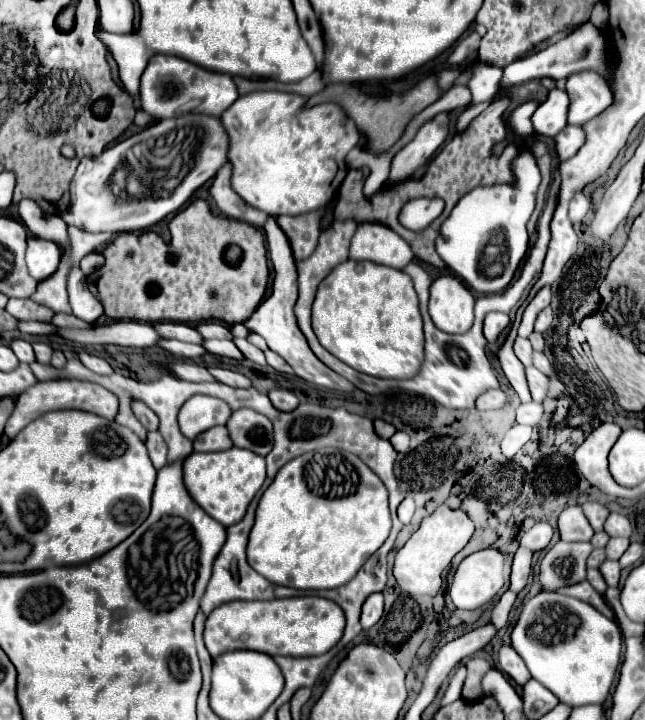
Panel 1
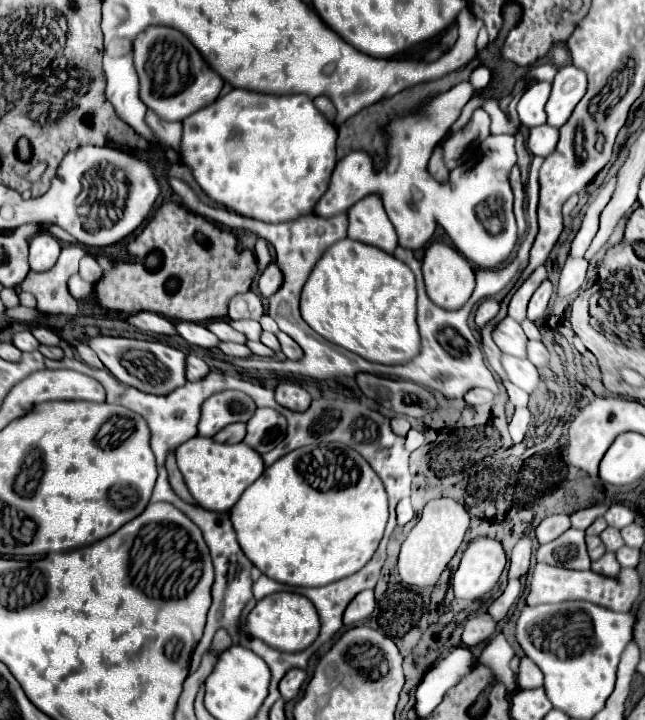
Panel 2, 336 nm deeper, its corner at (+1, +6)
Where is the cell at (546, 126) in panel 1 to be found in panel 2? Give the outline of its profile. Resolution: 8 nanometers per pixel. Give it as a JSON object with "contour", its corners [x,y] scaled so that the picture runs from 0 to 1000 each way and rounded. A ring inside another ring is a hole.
{"contour":[[[829,114],[817,122],[802,144],[802,158],[811,175],[826,178],[845,172],[845,142],[851,139],[854,117],[851,114]]]}

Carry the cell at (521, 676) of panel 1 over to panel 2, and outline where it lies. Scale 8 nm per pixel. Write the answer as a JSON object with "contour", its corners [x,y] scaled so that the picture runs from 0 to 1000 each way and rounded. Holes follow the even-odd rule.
{"contour":[[[811,911],[805,919],[805,931],[802,931],[802,953],[805,956],[836,956],[842,953],[842,936],[836,933],[836,928],[817,914]]]}

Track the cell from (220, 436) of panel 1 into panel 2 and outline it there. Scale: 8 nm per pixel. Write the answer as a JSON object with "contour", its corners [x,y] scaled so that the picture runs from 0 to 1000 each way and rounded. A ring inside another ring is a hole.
{"contour":[[[358,589],[340,597],[340,603],[330,606],[333,614],[352,614],[352,617],[367,617],[380,608],[380,589]]]}

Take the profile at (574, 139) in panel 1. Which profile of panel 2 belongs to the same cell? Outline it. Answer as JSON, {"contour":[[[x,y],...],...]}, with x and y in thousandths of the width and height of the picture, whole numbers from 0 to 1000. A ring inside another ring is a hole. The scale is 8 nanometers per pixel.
{"contour":[[[842,172],[842,175],[823,178],[817,203],[829,217],[842,217],[845,219],[860,208],[864,194],[867,194],[867,181],[851,175],[851,172]]]}

